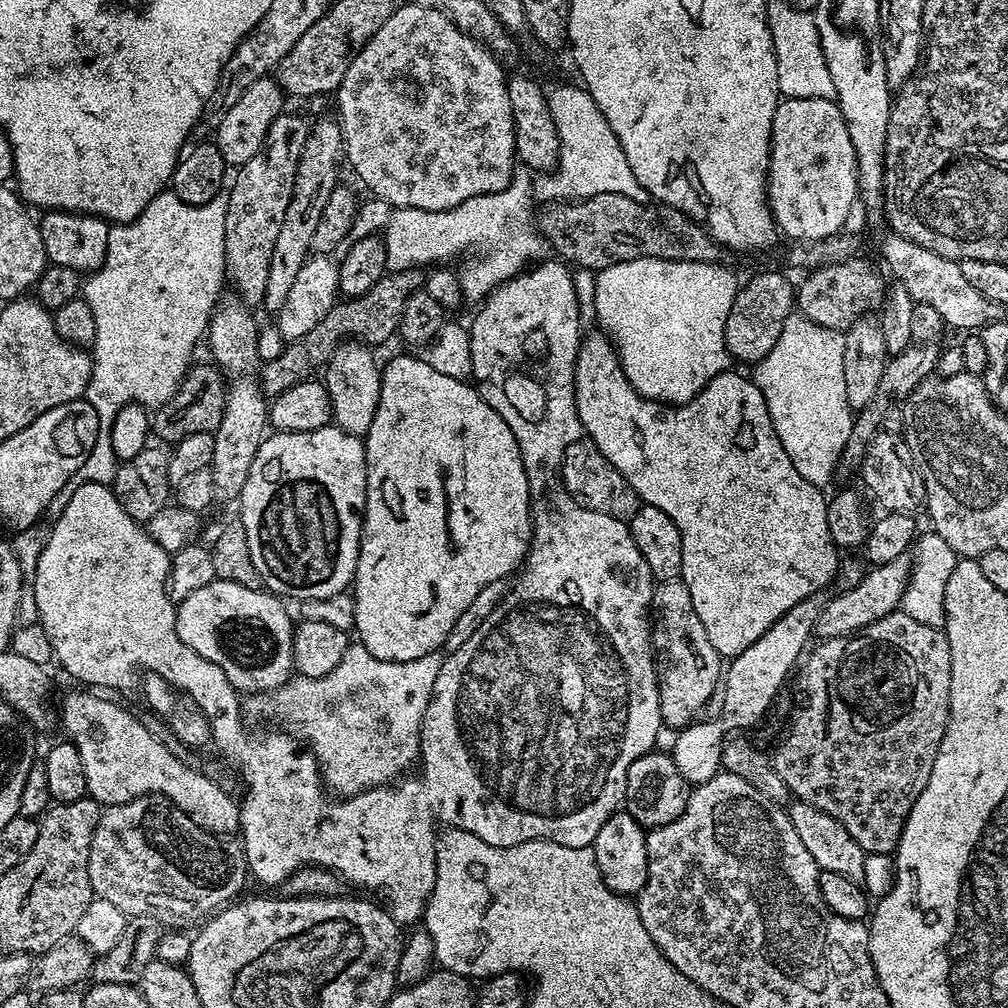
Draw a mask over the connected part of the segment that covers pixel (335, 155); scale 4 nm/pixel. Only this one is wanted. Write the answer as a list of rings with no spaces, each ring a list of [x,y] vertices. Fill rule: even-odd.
[[[335,119],[313,123],[306,138],[306,146],[302,150],[302,158],[298,162],[298,174],[294,178],[294,194],[290,198],[290,206],[286,206],[286,218],[282,218],[282,226],[278,229],[278,239],[274,242],[274,254],[270,254],[270,278],[266,280],[266,294],[263,302],[263,307],[269,308],[269,313],[279,312],[282,302],[286,302],[295,280],[298,279],[298,270],[302,270],[302,266],[308,261],[314,232],[318,230],[318,222],[321,221],[323,211],[326,210],[330,194],[336,189],[337,184],[341,183],[340,167],[345,167],[345,164],[344,135],[339,123]]]

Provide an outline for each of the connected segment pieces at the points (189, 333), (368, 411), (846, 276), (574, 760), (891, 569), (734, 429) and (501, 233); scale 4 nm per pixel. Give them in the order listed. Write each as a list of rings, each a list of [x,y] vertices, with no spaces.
[[[165,190],[156,195],[152,201],[146,206],[146,210],[142,215],[129,222],[129,224],[117,224],[109,227],[108,241],[106,242],[106,258],[102,262],[102,266],[98,271],[91,273],[83,281],[82,299],[88,303],[90,310],[94,313],[94,343],[90,345],[90,355],[92,357],[92,373],[90,374],[90,382],[88,383],[88,391],[86,399],[90,406],[94,406],[94,410],[98,414],[98,422],[100,423],[100,433],[96,436],[94,446],[90,450],[90,454],[86,458],[86,462],[82,462],[82,466],[78,466],[78,470],[74,470],[74,474],[66,482],[66,486],[62,486],[62,490],[56,492],[55,498],[48,503],[47,515],[55,518],[62,514],[62,510],[66,506],[66,502],[70,502],[70,498],[74,494],[74,490],[78,490],[78,486],[83,484],[107,484],[111,485],[116,479],[116,469],[118,467],[118,457],[114,454],[114,446],[112,445],[112,423],[118,414],[118,410],[122,410],[126,405],[133,402],[140,404],[145,410],[155,410],[162,407],[175,394],[176,388],[184,379],[184,373],[188,371],[193,363],[192,351],[196,348],[196,343],[205,339],[208,330],[208,321],[212,318],[212,312],[216,309],[218,301],[221,299],[224,284],[226,286],[226,210],[228,209],[228,197],[221,194],[210,198],[210,202],[205,204],[187,204],[182,202],[182,198],[178,198],[178,194],[174,194],[170,190]]]
[[[343,340],[325,365],[324,383],[331,398],[333,421],[348,433],[365,435],[376,413],[381,394],[381,367],[376,362],[373,349],[358,340]]]
[[[859,258],[809,271],[805,276],[808,277],[798,284],[795,307],[799,315],[818,322],[818,326],[847,330],[853,322],[871,313],[868,311],[886,296],[886,283],[879,270]]]
[[[538,500],[533,508],[532,514],[532,542],[526,557],[526,563],[519,569],[515,577],[516,585],[509,587],[505,591],[502,599],[491,610],[483,613],[478,630],[458,646],[458,650],[448,652],[446,659],[440,665],[440,672],[436,675],[436,685],[432,691],[430,702],[426,706],[424,721],[420,727],[420,760],[424,764],[424,800],[428,803],[428,808],[441,820],[441,825],[449,828],[461,828],[478,838],[482,842],[490,842],[490,846],[505,848],[506,846],[518,846],[522,842],[531,840],[553,840],[562,846],[574,846],[575,848],[587,848],[596,841],[598,830],[611,818],[612,813],[621,807],[626,790],[626,774],[630,766],[640,756],[653,751],[657,747],[656,735],[662,729],[660,718],[660,685],[656,682],[656,661],[654,659],[654,645],[652,642],[652,629],[650,627],[650,609],[652,606],[652,589],[654,581],[650,570],[646,566],[646,558],[638,554],[638,546],[634,546],[631,527],[625,521],[618,518],[610,518],[610,514],[602,514],[598,510],[583,508],[578,502],[569,500]]]
[[[907,555],[894,558],[894,562],[886,562],[867,569],[858,582],[858,586],[837,591],[824,605],[822,614],[816,620],[815,635],[820,638],[843,638],[859,632],[868,624],[878,622],[878,618],[889,616],[901,607],[904,591],[908,585],[908,577],[912,575],[913,565],[908,564]]]
[[[585,335],[580,342],[580,353],[576,359],[576,373],[574,374],[574,386],[576,387],[576,409],[580,419],[579,427],[584,428],[583,435],[606,454],[606,462],[630,482],[633,490],[639,494],[643,503],[650,506],[658,506],[662,514],[667,514],[678,526],[678,534],[682,534],[682,570],[679,579],[690,590],[690,598],[694,601],[694,611],[698,618],[702,618],[702,626],[706,626],[706,634],[714,646],[714,650],[721,658],[731,658],[742,654],[746,646],[758,642],[790,606],[798,606],[806,598],[810,598],[815,592],[827,589],[836,579],[836,573],[840,570],[841,553],[836,544],[830,538],[830,526],[826,526],[826,506],[828,501],[825,493],[818,486],[806,482],[798,470],[794,470],[794,462],[790,462],[790,454],[782,450],[782,442],[778,442],[778,434],[770,422],[770,410],[766,406],[766,398],[762,398],[762,390],[758,390],[755,379],[739,376],[735,370],[729,370],[718,374],[710,381],[696,397],[685,404],[661,404],[658,400],[647,400],[638,395],[634,386],[626,378],[626,374],[620,365],[620,356],[615,346],[607,335]]]
[[[520,166],[513,171],[511,182],[502,190],[466,198],[466,202],[453,208],[437,212],[393,208],[389,222],[382,231],[388,272],[423,269],[424,264],[432,266],[437,262],[452,262],[448,260],[473,252],[480,256],[480,260],[472,260],[458,268],[460,288],[465,297],[471,298],[475,292],[481,292],[481,297],[486,298],[500,284],[549,259],[550,245],[534,227],[533,179],[533,173],[527,167]]]

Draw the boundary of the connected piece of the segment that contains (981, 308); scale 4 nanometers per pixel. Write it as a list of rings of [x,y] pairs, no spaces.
[[[888,234],[881,242],[880,252],[884,255],[889,270],[900,279],[897,280],[899,287],[907,290],[909,301],[931,306],[944,319],[949,329],[979,330],[994,323],[995,320],[1005,319],[1006,310],[1003,306],[998,302],[990,302],[986,294],[970,286],[970,282],[966,282],[966,277],[962,275],[957,261],[934,256],[930,250],[895,234]]]

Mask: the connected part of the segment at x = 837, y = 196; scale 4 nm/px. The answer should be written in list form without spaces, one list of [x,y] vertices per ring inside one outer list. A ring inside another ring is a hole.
[[[822,98],[781,99],[774,110],[772,153],[768,163],[768,205],[772,207],[777,229],[783,235],[785,232],[792,242],[835,236],[843,229],[846,218],[853,215],[857,200],[854,142],[850,142],[850,130],[846,130],[839,103]]]

